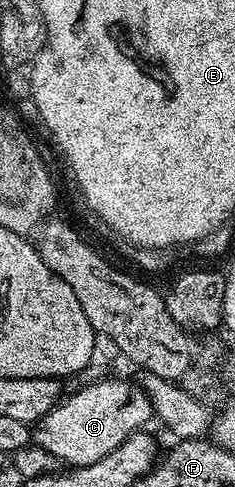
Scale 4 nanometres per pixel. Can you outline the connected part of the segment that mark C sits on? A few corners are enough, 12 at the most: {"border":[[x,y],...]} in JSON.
{"border":[[102,376],[63,397],[32,442],[67,467],[96,464],[154,409]]}

